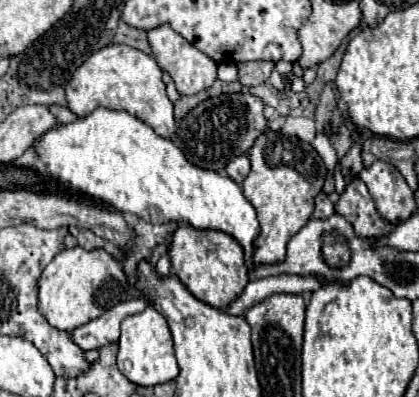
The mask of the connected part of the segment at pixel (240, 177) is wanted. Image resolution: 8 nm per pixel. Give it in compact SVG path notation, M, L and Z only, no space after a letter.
M237 156L237 160L231 160L227 164L227 174L237 182L237 184L243 184L245 176L249 174L251 170L251 160L249 156Z

